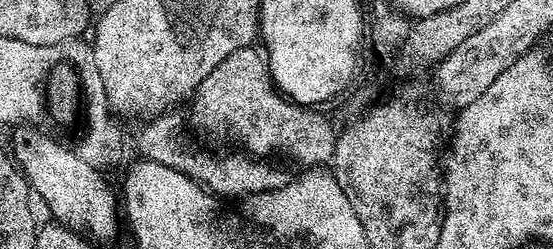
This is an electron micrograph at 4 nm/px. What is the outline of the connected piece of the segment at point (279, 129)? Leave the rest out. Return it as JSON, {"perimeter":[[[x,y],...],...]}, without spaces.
{"perimeter":[[[252,44],[252,45],[246,46],[245,48],[237,48],[237,52],[233,52],[233,56],[225,56],[225,60],[221,60],[221,64],[217,64],[217,68],[213,68],[213,72],[209,72],[209,76],[205,76],[205,80],[201,80],[201,84],[193,92],[193,97],[190,99],[190,101],[191,100],[192,100],[192,102],[191,102],[191,118],[193,121],[196,122],[197,125],[200,126],[201,129],[204,130],[205,133],[207,133],[207,134],[227,134],[231,130],[232,136],[235,137],[236,140],[239,141],[241,145],[243,145],[240,147],[242,147],[242,149],[244,151],[246,151],[246,153],[252,155],[260,160],[266,159],[268,156],[275,156],[275,155],[271,155],[271,154],[288,154],[288,156],[291,157],[293,161],[300,162],[300,164],[301,164],[300,167],[319,168],[319,167],[322,167],[324,164],[330,163],[332,161],[332,159],[334,159],[334,157],[335,157],[335,140],[337,137],[336,127],[334,127],[334,128],[331,127],[330,120],[327,119],[325,115],[318,114],[318,112],[319,112],[318,109],[312,108],[310,106],[300,106],[296,102],[292,102],[290,98],[284,96],[283,94],[281,94],[279,92],[279,90],[276,89],[276,85],[271,80],[270,65],[267,62],[267,55],[266,55],[266,53],[264,53],[264,51],[262,49],[260,49],[260,47],[258,45]]]}

